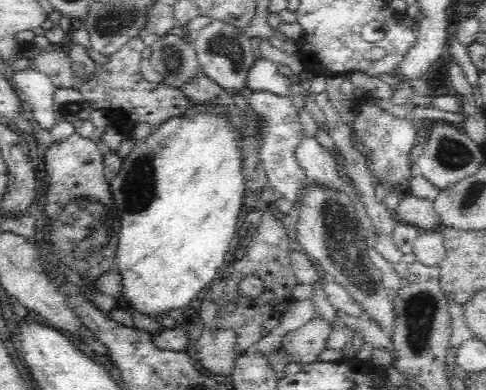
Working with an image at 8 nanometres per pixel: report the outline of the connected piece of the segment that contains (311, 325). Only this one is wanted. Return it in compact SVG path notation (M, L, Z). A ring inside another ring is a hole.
M317 314L313 319L297 329L288 331L280 341L280 349L287 354L289 363L306 366L317 362L321 351L325 351L327 338L333 326L329 320Z

